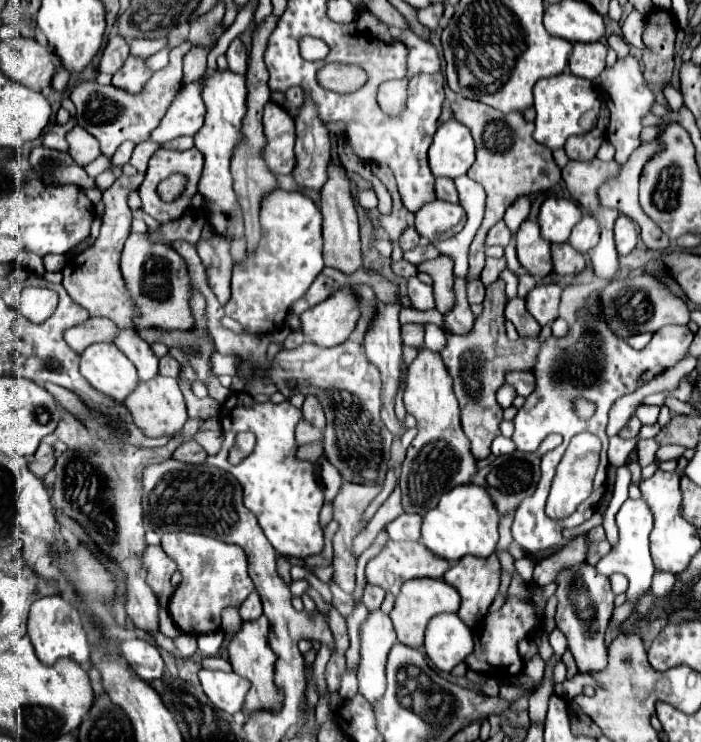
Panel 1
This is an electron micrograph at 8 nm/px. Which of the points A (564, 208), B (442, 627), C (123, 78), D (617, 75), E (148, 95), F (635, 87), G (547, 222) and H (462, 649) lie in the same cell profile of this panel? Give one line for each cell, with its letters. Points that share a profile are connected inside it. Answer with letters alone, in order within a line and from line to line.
A G
B H
C
D F
E

